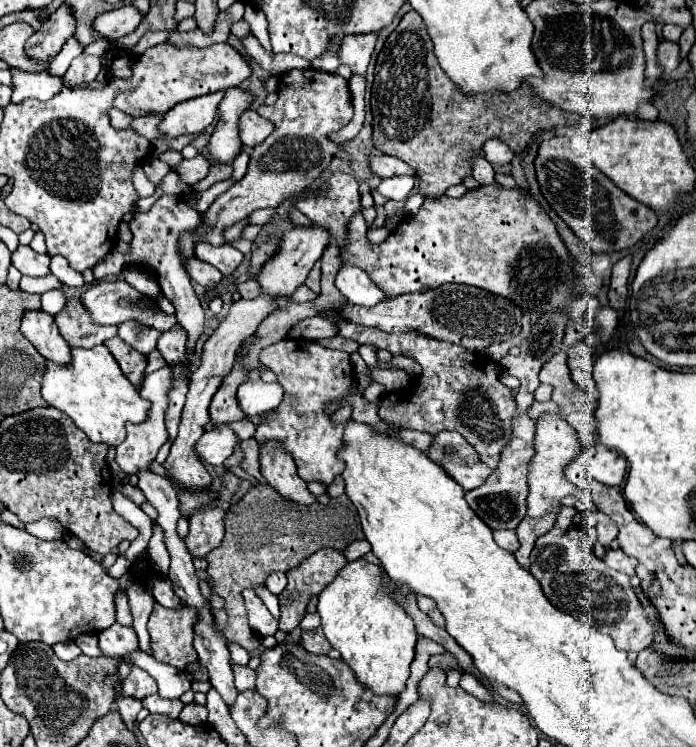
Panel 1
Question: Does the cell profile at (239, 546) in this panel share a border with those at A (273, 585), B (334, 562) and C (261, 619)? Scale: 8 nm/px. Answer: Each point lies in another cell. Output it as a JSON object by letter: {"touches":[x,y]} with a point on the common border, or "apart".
{"A":{"touches":[271,573]},"B":{"touches":[313,553]},"C":{"touches":[247,612]}}

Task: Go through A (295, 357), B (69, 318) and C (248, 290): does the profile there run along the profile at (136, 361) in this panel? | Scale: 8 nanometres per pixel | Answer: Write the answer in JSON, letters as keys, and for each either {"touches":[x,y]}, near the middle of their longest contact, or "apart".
{"A":"apart","B":{"touches":[108,338]},"C":"apart"}

